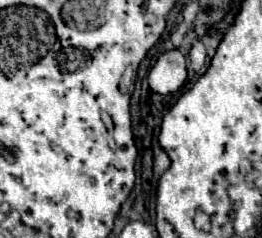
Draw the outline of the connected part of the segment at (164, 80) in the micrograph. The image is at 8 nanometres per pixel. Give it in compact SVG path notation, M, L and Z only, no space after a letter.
M179 49L165 51L147 75L149 87L161 95L179 91L181 85L185 83L185 79L187 79L185 55Z

